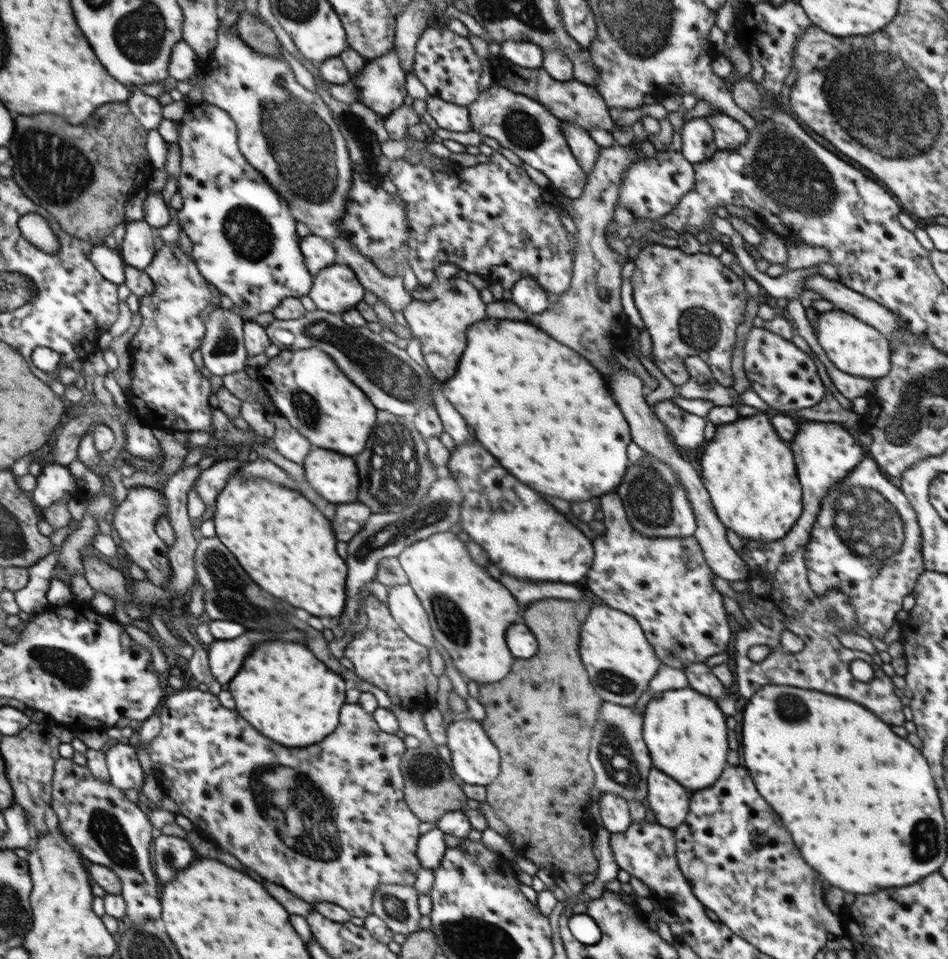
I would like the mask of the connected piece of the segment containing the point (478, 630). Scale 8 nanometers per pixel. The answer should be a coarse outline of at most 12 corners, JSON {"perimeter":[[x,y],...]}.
{"perimeter":[[451,531],[399,564],[458,672],[505,679],[520,606]]}

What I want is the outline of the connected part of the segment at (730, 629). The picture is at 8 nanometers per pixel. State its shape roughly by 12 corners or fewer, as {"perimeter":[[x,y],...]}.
{"perimeter":[[600,496],[586,590],[633,616],[662,665],[731,649],[694,535],[645,537]]}

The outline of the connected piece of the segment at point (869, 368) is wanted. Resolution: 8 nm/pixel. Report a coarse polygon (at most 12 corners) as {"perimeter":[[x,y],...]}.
{"perimeter":[[840,309],[818,314],[816,337],[846,374],[891,369],[886,337]]}

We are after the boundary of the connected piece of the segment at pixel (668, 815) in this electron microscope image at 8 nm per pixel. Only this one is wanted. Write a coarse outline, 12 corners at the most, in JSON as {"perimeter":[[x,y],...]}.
{"perimeter":[[652,768],[647,799],[656,823],[687,818],[691,791]]}

